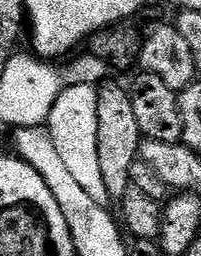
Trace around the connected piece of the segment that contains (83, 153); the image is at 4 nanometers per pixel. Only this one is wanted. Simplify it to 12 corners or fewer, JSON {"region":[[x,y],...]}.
{"region":[[70,84],[47,122],[85,193],[110,204],[97,158],[97,97]]}

